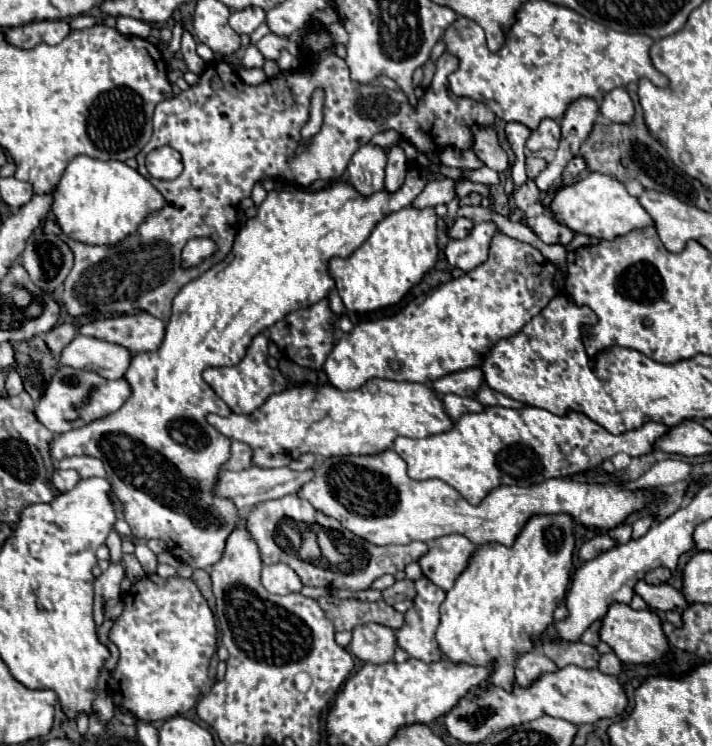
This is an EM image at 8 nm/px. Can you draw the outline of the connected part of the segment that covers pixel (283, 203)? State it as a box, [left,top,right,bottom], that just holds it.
[51,169,431,569]

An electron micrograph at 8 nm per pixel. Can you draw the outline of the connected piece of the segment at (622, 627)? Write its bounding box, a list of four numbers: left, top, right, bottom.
[601,603,671,665]

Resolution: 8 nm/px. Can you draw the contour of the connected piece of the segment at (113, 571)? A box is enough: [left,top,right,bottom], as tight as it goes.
[95,563,125,623]

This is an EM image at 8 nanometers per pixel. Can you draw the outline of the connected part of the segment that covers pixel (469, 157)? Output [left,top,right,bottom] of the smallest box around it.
[439,147,483,169]

